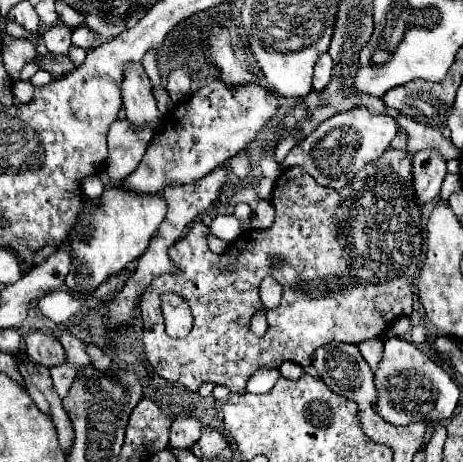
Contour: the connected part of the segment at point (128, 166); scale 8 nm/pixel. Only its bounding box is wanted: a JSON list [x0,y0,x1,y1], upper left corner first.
[106,119,152,183]

